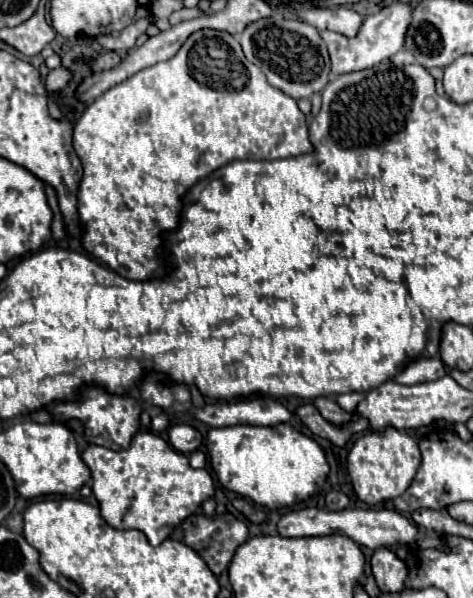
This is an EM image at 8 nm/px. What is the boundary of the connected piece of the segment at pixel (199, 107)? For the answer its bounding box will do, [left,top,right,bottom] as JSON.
[73,29,313,281]

